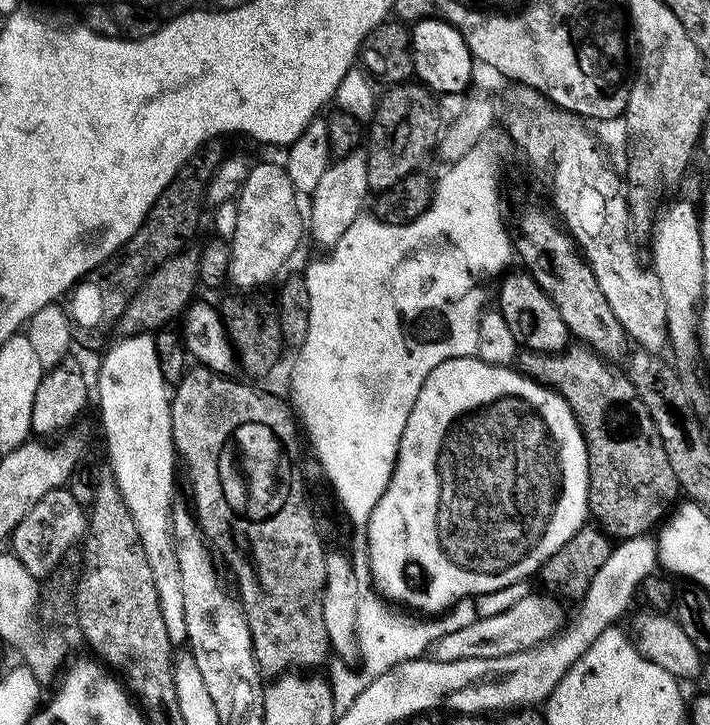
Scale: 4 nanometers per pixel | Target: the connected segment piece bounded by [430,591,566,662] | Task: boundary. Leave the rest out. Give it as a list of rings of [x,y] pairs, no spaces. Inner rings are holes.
[[[529,591],[518,602],[514,602],[514,606],[502,610],[502,614],[481,616],[470,622],[470,626],[454,630],[454,634],[442,634],[442,638],[432,643],[431,659],[438,662],[458,662],[466,658],[502,658],[506,654],[518,654],[527,648],[536,648],[560,635],[566,624],[564,608],[560,605],[563,603],[551,595],[543,595]]]

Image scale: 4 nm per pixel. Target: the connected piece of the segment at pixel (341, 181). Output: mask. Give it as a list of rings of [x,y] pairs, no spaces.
[[[363,151],[351,152],[349,156],[333,159],[328,165],[326,174],[318,181],[318,186],[310,194],[312,205],[306,208],[306,224],[310,229],[310,236],[324,247],[331,249],[333,244],[350,230],[350,226],[365,211],[370,189],[368,186],[368,157]]]

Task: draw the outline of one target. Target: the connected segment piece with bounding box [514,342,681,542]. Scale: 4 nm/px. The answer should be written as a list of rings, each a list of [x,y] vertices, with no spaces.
[[[579,342],[562,352],[517,351],[514,364],[531,380],[555,388],[578,422],[588,455],[591,519],[616,542],[649,535],[677,503],[680,483],[674,478],[658,426],[627,375],[618,376],[609,361]]]

